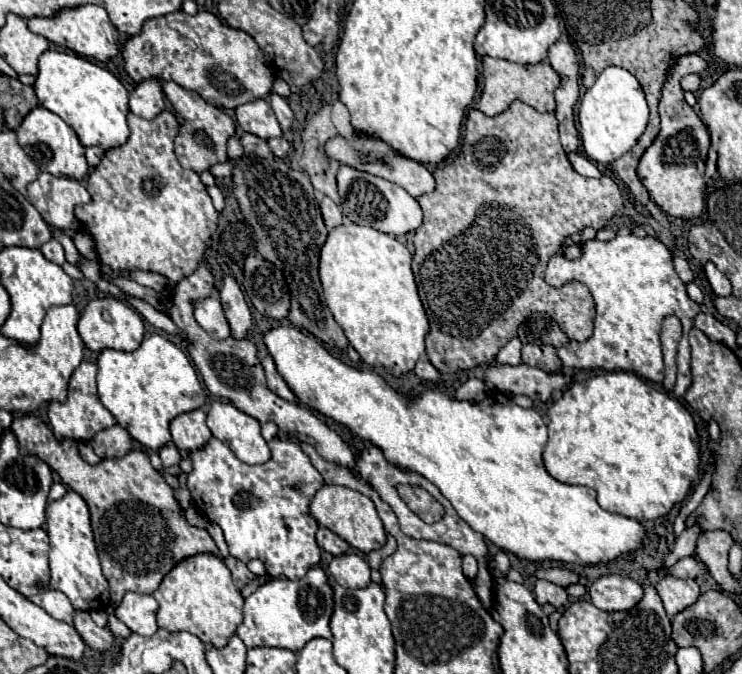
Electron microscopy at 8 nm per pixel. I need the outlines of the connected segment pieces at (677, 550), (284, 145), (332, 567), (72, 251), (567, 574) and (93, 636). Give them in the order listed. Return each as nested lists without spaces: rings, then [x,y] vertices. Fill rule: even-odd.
[[[698,527],[684,529],[684,533],[676,539],[674,549],[670,551],[670,555],[666,555],[662,569],[670,569],[670,567],[672,567],[676,561],[680,561],[682,557],[688,557],[688,555],[694,555],[694,553],[696,553],[696,539],[698,539],[698,535],[700,535],[698,531],[700,531]]]
[[[276,137],[276,139],[268,139],[268,145],[272,149],[272,153],[280,159],[284,159],[288,155],[288,149],[290,149],[290,143],[284,139],[284,137]]]
[[[344,553],[330,561],[328,573],[338,581],[338,585],[348,589],[358,589],[370,585],[370,565],[362,555],[356,553]]]
[[[56,229],[56,233],[54,233],[54,237],[60,241],[60,245],[64,247],[64,255],[66,255],[66,261],[68,263],[72,263],[72,265],[76,265],[76,261],[78,261],[78,257],[80,257],[80,253],[78,253],[78,249],[76,249],[76,245],[74,245],[74,241],[70,239],[70,237],[66,237],[62,231],[58,231]]]
[[[538,567],[536,577],[546,579],[550,583],[556,583],[560,587],[568,587],[568,585],[574,585],[578,581],[578,575],[574,571],[570,571],[570,569],[564,569],[564,567],[550,567],[550,569]]]
[[[76,611],[74,615],[74,627],[80,633],[80,637],[94,649],[94,651],[108,651],[114,645],[114,637],[108,627],[98,627],[86,611]]]

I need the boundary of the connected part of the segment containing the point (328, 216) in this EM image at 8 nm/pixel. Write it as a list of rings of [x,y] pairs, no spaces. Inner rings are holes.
[[[322,197],[318,201],[318,205],[322,209],[322,217],[324,217],[324,223],[326,223],[328,229],[334,229],[334,227],[338,227],[342,223],[342,211],[330,197]]]

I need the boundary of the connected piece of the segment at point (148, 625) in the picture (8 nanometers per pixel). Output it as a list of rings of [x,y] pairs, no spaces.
[[[126,593],[116,609],[116,617],[134,633],[150,637],[158,631],[156,625],[158,601],[152,595]]]

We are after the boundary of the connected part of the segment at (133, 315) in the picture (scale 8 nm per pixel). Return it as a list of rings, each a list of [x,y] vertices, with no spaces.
[[[102,297],[102,299],[88,301],[84,311],[80,313],[78,333],[84,345],[94,353],[100,353],[102,349],[108,349],[108,347],[120,349],[120,351],[134,351],[144,339],[144,321],[138,315],[138,311],[128,303],[114,297]]]

